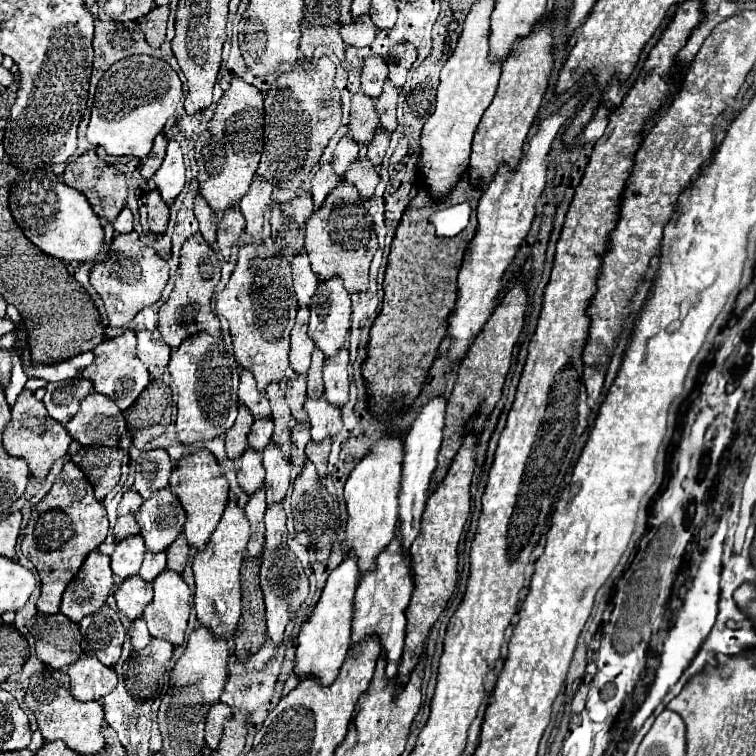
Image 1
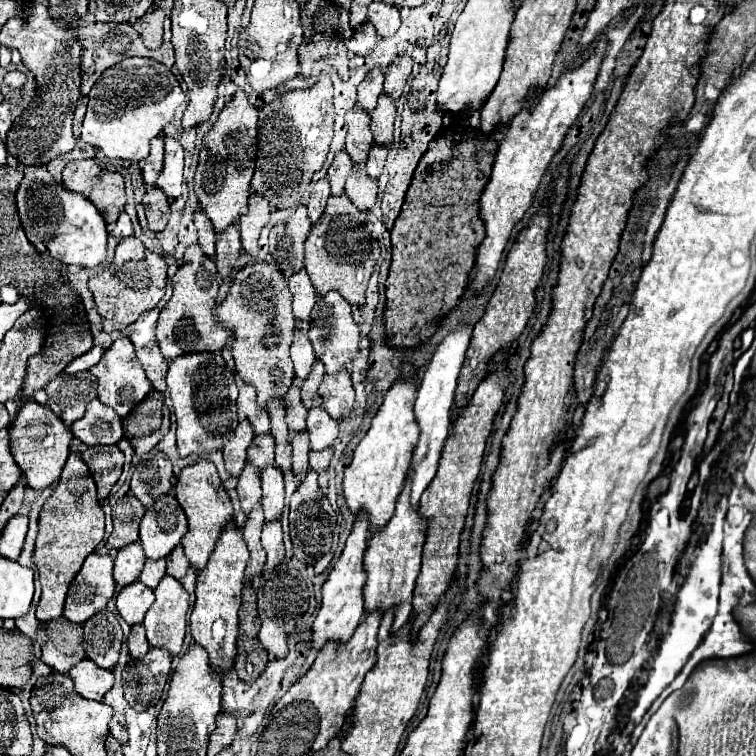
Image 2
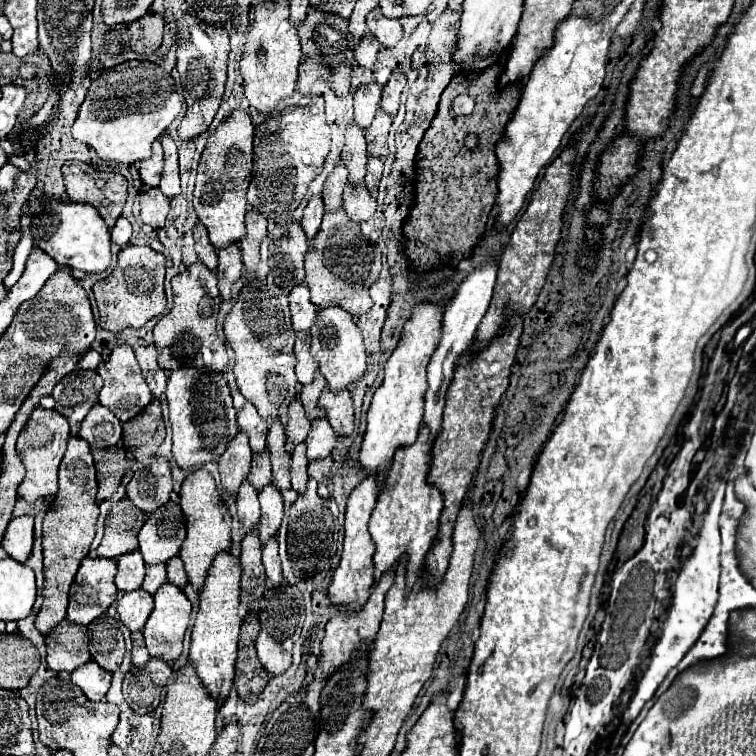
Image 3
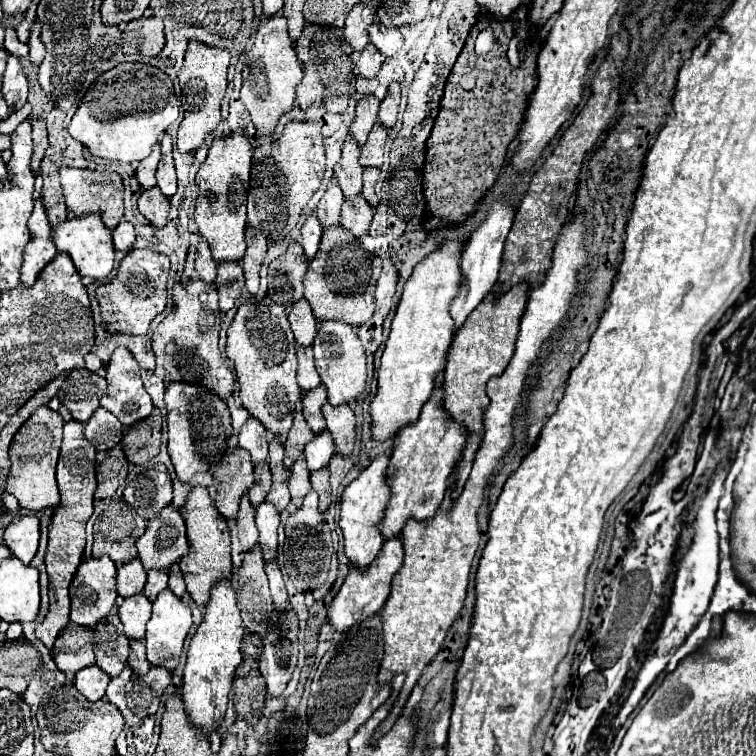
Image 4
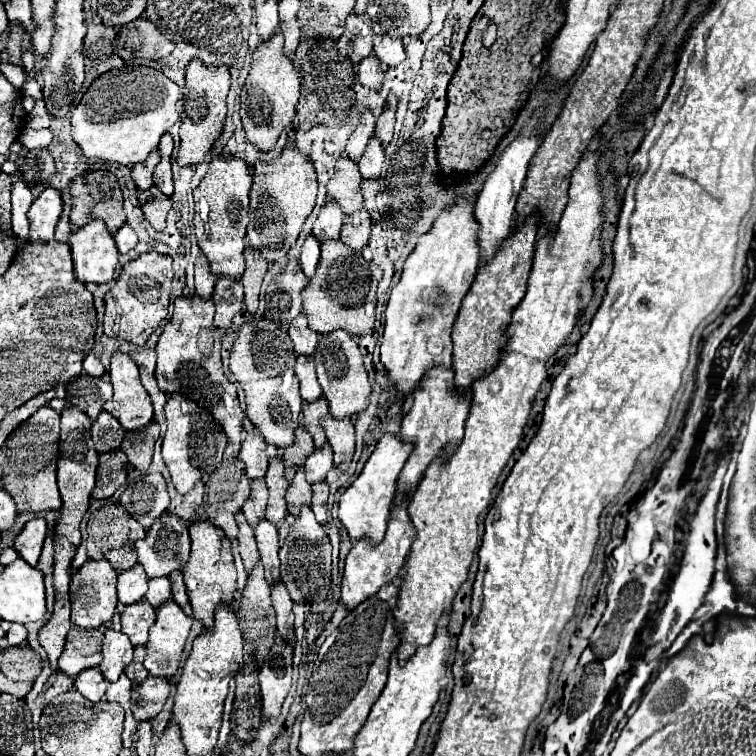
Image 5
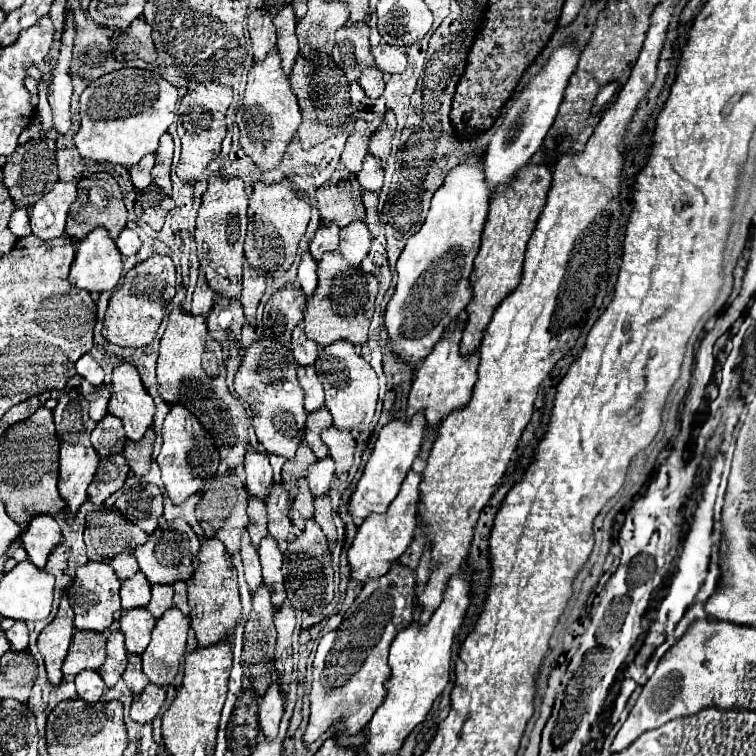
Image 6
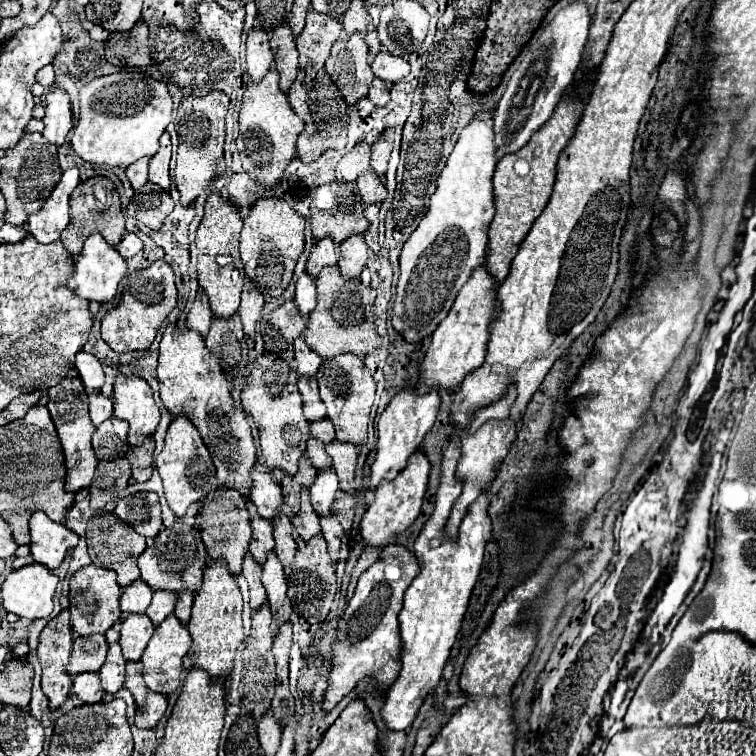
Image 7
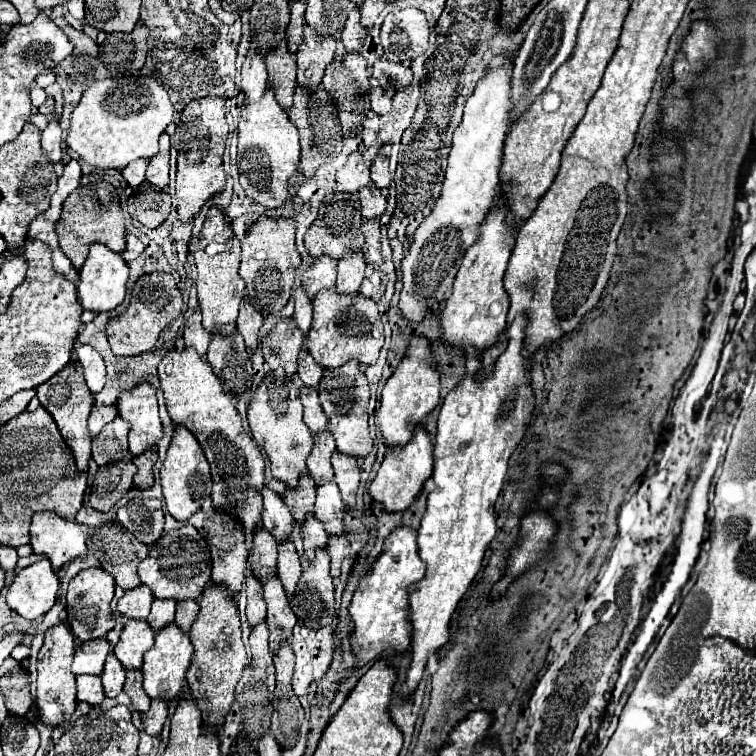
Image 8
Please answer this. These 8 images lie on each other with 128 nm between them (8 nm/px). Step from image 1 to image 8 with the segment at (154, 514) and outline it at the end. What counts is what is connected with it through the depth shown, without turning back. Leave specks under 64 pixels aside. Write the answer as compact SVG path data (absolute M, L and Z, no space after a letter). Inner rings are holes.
M184 524L178 530L164 532L164 536L150 546L150 554L140 562L138 576L142 584L146 584L156 598L160 600L172 598L180 602L188 598L190 600L200 598L206 584L210 582L210 570L212 570L212 560L206 540L194 526Z

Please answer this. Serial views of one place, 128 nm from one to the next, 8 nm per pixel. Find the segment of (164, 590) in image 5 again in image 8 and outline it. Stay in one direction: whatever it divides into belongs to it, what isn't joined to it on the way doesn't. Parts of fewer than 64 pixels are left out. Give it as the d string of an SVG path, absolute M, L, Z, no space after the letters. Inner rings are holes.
M154 600L152 602L152 610L148 614L148 624L152 626L154 632L162 630L166 624L170 624L174 620L174 612L176 612L176 602L172 600Z

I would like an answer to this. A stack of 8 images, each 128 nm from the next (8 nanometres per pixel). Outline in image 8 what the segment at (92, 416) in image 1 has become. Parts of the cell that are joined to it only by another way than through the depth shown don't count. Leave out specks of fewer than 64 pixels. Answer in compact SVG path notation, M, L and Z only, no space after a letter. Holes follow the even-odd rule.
M120 416L100 430L100 434L92 440L92 458L98 466L130 458L128 430L130 430L128 422L122 420Z

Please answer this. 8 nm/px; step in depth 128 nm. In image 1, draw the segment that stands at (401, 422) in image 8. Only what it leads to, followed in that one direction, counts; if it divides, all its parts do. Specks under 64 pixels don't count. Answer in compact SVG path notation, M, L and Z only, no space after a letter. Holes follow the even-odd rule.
M354 556L344 558L344 562L330 572L316 608L312 610L310 618L302 624L302 630L298 634L294 672L298 674L300 680L316 678L322 686L330 686L336 680L340 666L344 664L344 658L348 654L348 646L350 646L354 592L356 592L358 576L360 572L358 572L358 564Z

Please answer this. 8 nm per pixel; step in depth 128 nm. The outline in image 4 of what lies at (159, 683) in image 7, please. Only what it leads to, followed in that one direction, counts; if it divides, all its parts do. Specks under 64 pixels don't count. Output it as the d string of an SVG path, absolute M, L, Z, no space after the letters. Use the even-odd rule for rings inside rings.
M164 590L154 600L154 610L146 626L146 648L148 648L148 662L152 666L162 666L166 670L174 670L178 666L178 658L182 652L184 638L188 630L192 628L192 612L188 604L184 604L180 598L172 594L172 590Z

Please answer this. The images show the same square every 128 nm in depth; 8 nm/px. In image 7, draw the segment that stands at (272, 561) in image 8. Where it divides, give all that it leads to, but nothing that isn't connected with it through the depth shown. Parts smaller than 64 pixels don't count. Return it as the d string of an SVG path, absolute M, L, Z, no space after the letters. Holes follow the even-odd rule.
M252 514L252 542L250 542L250 554L254 556L254 560L258 564L264 562L266 552L270 552L274 548L274 536L272 536L272 522L260 518L260 514Z

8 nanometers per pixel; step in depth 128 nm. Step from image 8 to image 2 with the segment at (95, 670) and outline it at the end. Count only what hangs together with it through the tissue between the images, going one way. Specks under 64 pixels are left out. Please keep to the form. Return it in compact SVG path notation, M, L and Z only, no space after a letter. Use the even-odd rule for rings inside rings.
M64 616L42 622L36 632L36 642L42 648L40 660L56 672L68 674L72 666L86 658L82 650L82 626L68 622Z

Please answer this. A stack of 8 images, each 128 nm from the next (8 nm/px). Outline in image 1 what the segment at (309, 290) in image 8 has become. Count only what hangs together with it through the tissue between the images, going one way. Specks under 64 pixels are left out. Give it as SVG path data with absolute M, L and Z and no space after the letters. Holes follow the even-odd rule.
M344 134L340 138L340 142L332 154L332 166L334 166L336 174L346 172L346 168L358 158L358 150L360 150L360 146L356 146L356 142L352 142L352 134Z

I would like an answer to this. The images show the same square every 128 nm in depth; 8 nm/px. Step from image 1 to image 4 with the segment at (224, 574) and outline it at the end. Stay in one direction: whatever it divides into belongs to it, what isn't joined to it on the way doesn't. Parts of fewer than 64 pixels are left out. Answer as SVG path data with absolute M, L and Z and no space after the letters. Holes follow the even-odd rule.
M220 578L220 582L216 582L210 590L210 602L204 606L204 620L190 640L188 662L182 680L182 700L186 704L188 716L192 724L204 734L210 734L224 720L234 672L242 662L240 654L242 636L244 636L244 624L240 618L240 610L236 606L236 594L232 582L230 578Z

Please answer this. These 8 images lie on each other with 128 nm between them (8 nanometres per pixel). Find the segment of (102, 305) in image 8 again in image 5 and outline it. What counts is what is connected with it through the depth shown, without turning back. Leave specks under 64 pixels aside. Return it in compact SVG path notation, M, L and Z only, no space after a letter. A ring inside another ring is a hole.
M92 220L86 226L70 232L68 246L72 250L74 274L80 282L106 284L114 278L120 254L102 220Z

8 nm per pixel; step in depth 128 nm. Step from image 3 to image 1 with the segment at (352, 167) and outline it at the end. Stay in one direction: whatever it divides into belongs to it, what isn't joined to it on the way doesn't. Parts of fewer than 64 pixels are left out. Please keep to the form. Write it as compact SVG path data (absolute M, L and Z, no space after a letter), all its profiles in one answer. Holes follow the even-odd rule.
M358 92L352 96L352 108L350 108L350 132L358 144L368 144L378 128L378 112L376 112L376 100L366 98L364 92Z

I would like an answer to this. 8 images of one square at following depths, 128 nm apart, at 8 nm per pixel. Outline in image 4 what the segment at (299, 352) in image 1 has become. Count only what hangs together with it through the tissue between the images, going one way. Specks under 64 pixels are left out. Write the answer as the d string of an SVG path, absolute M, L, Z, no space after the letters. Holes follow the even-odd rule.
M296 346L296 354L298 354L298 384L304 392L320 386L320 376L316 374L314 368L314 358L312 358L312 348L304 348L304 346Z

